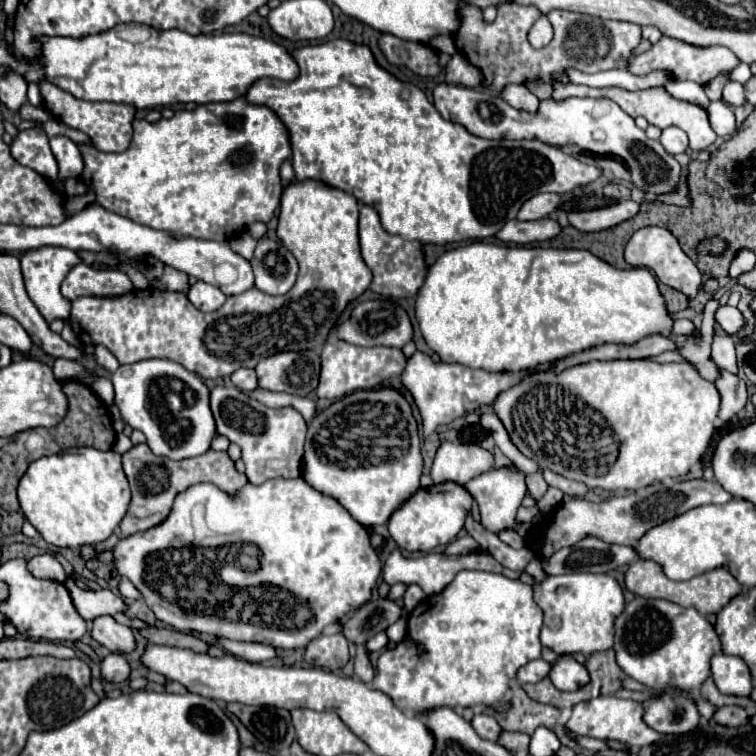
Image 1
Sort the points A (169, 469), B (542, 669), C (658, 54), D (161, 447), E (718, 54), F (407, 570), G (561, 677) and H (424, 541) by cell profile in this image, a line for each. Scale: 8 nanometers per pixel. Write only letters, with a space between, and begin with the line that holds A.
A
B
C E
D
F
G
H

